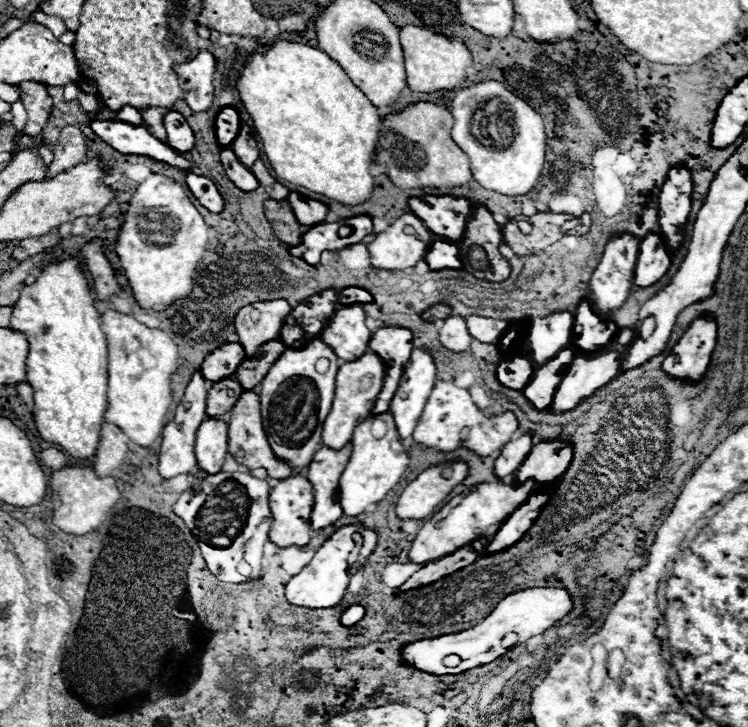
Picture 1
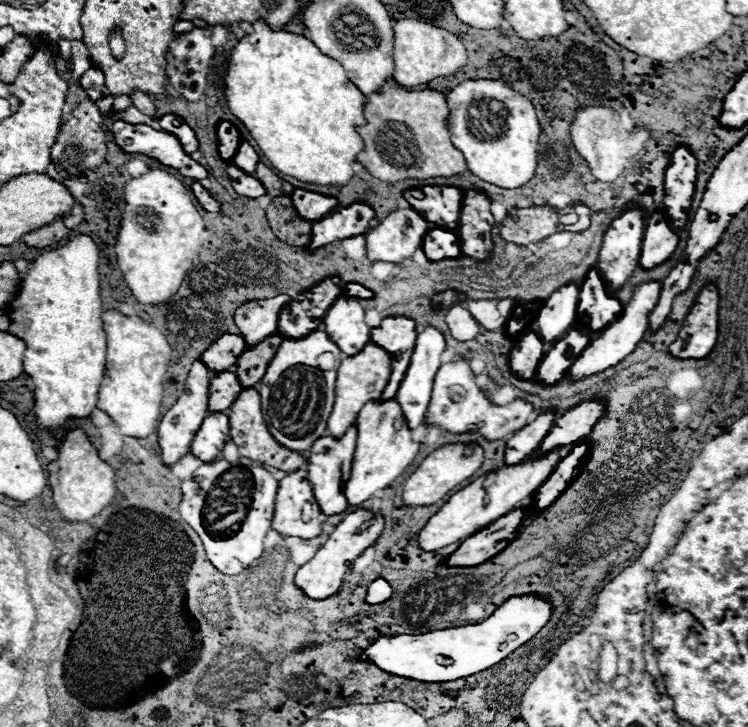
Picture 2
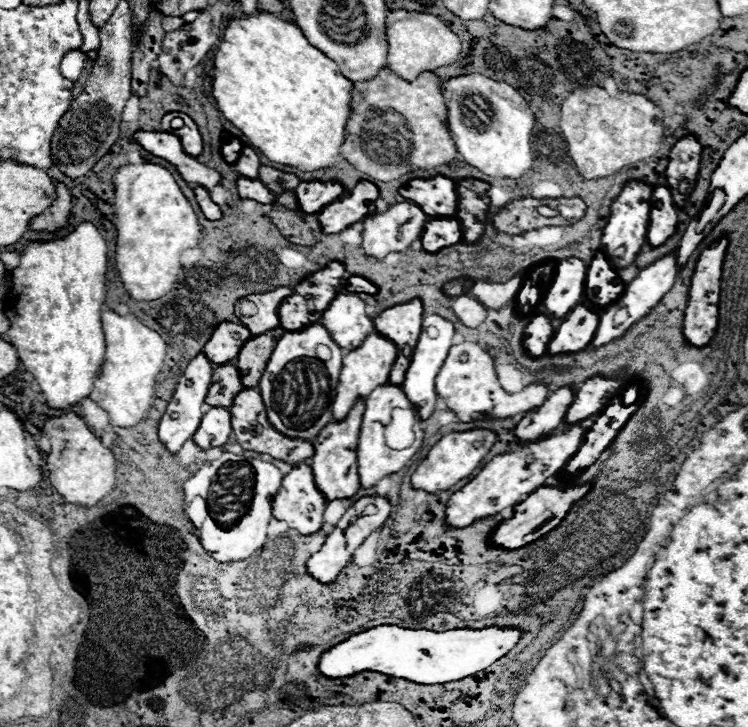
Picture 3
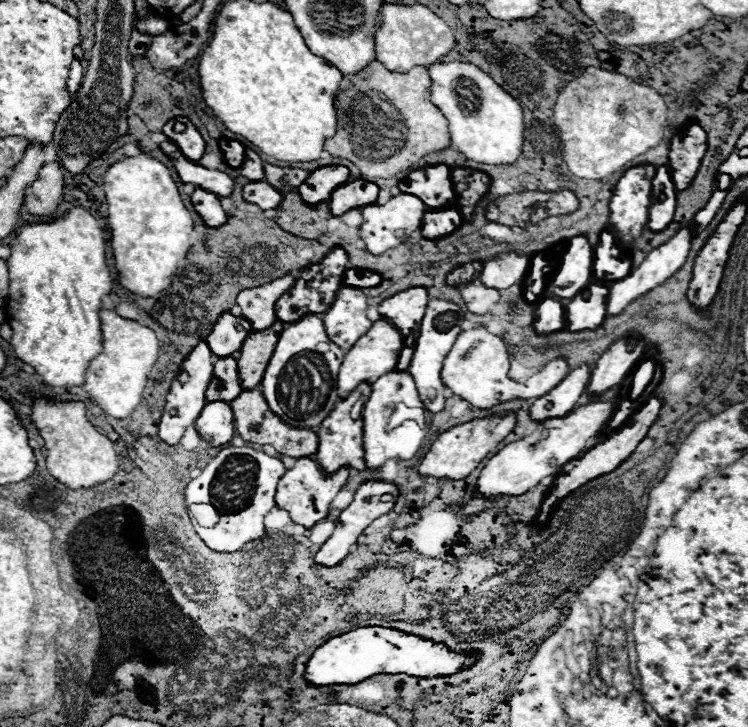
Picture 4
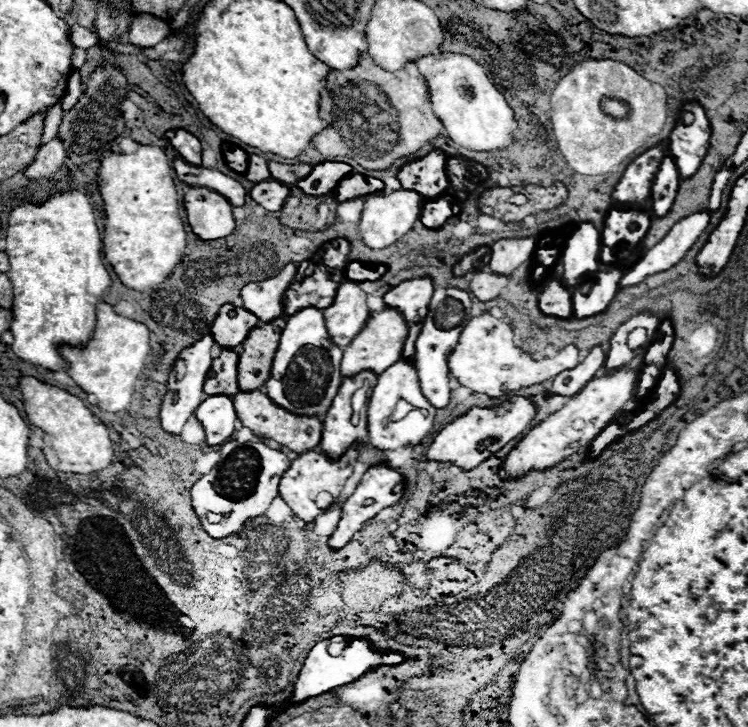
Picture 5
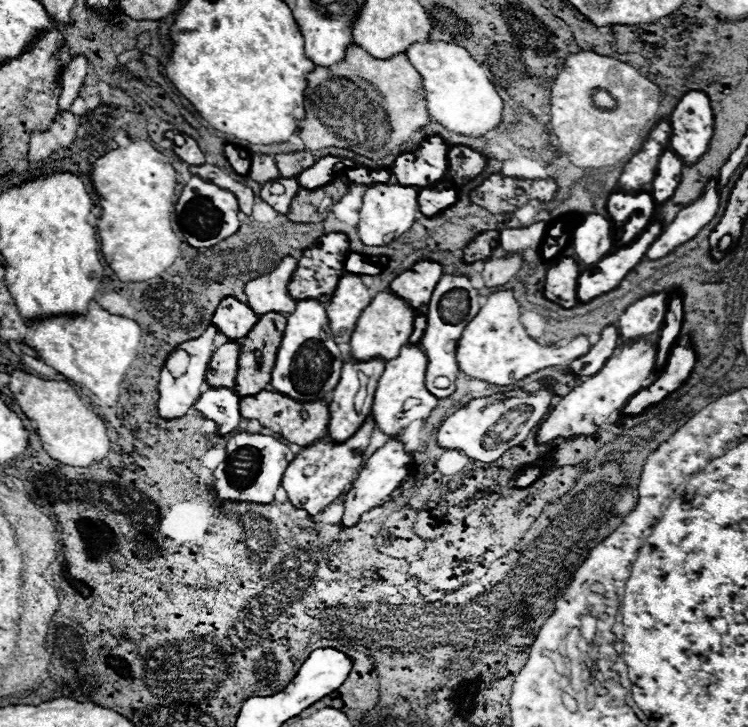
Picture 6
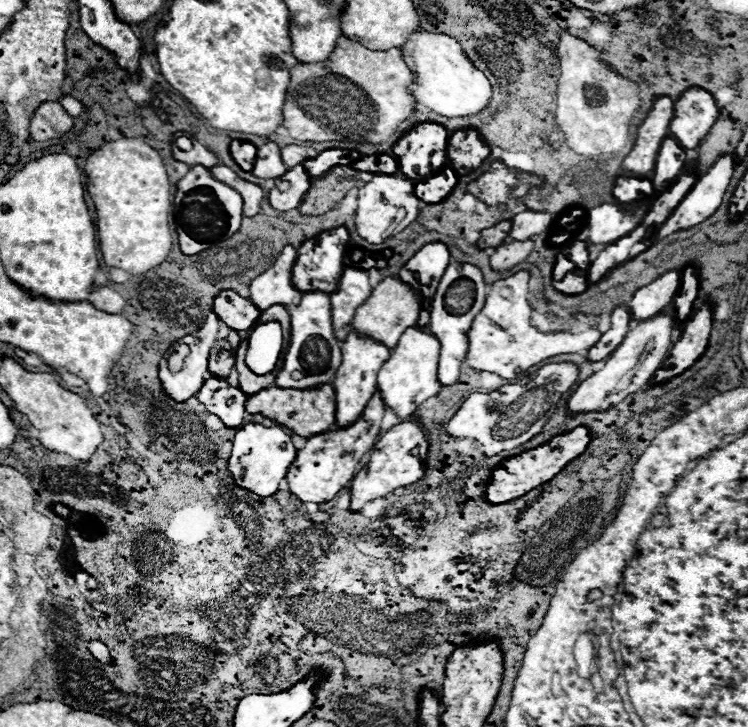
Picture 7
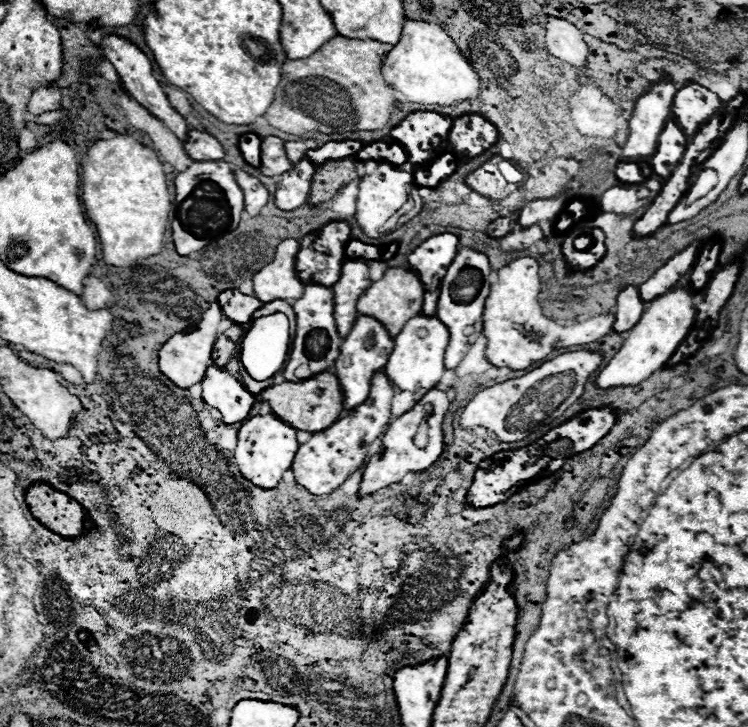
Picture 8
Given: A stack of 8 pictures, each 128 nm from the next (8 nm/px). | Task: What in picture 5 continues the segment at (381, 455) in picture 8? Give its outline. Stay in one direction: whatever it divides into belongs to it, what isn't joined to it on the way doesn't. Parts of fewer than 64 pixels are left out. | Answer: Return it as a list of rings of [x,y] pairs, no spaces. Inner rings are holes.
[[[372,466],[362,478],[360,478],[360,482],[358,482],[358,486],[356,486],[356,492],[342,504],[342,518],[340,518],[340,522],[338,522],[338,528],[332,532],[332,536],[330,536],[330,540],[328,540],[328,546],[330,548],[334,548],[334,550],[338,550],[338,548],[342,548],[342,546],[346,546],[350,540],[352,540],[352,536],[364,526],[364,522],[368,522],[370,518],[374,518],[380,510],[384,510],[386,506],[392,506],[392,504],[396,504],[400,498],[402,498],[402,494],[396,494],[396,492],[392,492],[394,490],[394,486],[398,486],[402,482],[402,476],[396,472],[396,470],[390,470],[388,466]]]

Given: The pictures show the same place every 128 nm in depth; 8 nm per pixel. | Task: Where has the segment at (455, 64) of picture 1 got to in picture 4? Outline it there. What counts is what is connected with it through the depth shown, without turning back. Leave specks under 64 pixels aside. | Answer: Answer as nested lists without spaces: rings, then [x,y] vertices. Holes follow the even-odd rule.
[[[384,4],[378,14],[378,30],[376,30],[376,54],[378,60],[392,72],[404,74],[414,66],[428,66],[440,62],[454,46],[454,34],[450,26],[438,18],[430,8],[424,6],[400,6],[400,4]]]

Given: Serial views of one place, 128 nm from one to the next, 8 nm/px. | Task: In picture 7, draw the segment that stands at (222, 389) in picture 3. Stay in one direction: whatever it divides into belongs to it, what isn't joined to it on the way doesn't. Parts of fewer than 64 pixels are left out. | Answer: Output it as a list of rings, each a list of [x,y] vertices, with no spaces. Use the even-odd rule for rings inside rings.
[[[230,330],[228,338],[218,340],[210,352],[210,364],[208,364],[208,372],[212,376],[220,376],[220,378],[228,378],[230,372],[234,370],[234,362],[236,362],[236,350],[240,344],[240,336],[238,332]]]

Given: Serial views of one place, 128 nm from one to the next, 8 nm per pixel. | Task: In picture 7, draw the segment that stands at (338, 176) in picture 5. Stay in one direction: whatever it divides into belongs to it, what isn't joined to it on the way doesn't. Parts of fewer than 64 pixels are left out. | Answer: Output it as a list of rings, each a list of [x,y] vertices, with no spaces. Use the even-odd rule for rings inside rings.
[[[332,148],[332,150],[320,152],[320,154],[318,154],[316,158],[312,158],[312,160],[306,160],[306,162],[304,162],[304,168],[306,168],[306,172],[308,172],[310,178],[318,178],[318,176],[322,176],[324,172],[328,172],[328,170],[334,168],[334,166],[350,166],[350,164],[354,164],[354,162],[360,160],[360,158],[362,158],[362,156],[360,156],[356,150],[346,152],[346,150]]]

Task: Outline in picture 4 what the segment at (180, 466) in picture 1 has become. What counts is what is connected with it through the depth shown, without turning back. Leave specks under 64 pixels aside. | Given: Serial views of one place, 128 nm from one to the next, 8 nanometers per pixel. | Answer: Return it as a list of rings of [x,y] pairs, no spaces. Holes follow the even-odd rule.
[[[200,342],[194,348],[194,352],[188,354],[188,358],[182,362],[182,370],[186,370],[190,378],[188,378],[186,384],[172,382],[170,392],[166,396],[166,406],[164,406],[164,412],[162,412],[162,420],[160,420],[160,426],[158,426],[160,440],[164,440],[170,446],[180,442],[182,434],[186,432],[186,428],[196,422],[196,418],[200,416],[200,412],[202,412],[202,408],[206,404],[204,392],[206,392],[206,388],[210,384],[210,378],[212,378],[212,352],[210,352],[206,342]]]

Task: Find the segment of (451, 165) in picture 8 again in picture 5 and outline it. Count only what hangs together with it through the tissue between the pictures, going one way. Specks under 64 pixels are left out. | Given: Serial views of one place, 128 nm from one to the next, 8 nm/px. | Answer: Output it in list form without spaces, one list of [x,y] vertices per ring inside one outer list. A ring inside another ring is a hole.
[[[440,196],[436,200],[424,200],[424,208],[422,208],[422,224],[426,228],[440,228],[448,222],[448,218],[460,214],[460,206],[456,202],[456,198],[452,196]]]

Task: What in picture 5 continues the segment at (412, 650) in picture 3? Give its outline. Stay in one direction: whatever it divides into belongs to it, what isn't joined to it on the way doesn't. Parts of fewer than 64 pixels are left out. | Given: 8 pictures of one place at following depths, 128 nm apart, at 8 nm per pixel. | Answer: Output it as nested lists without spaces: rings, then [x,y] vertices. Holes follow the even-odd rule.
[[[332,636],[328,640],[318,642],[308,658],[304,660],[304,666],[300,670],[300,676],[294,684],[294,694],[292,694],[292,702],[302,702],[308,696],[318,696],[324,692],[330,692],[336,686],[344,686],[350,682],[356,682],[362,674],[366,674],[368,670],[374,670],[376,666],[382,664],[402,664],[406,662],[406,656],[402,652],[380,652],[376,650],[366,638],[350,638],[350,636]]]

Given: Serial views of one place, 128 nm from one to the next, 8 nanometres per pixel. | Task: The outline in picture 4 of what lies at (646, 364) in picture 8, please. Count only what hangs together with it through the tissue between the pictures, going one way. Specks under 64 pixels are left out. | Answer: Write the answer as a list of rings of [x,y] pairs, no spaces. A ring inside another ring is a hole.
[[[596,398],[574,408],[574,412],[568,414],[566,418],[562,416],[544,420],[536,432],[504,446],[496,456],[492,456],[486,462],[476,480],[478,492],[484,498],[492,500],[494,496],[520,496],[530,488],[538,486],[542,478],[558,472],[564,464],[568,464],[576,456],[586,452],[586,448],[590,448],[590,444],[600,434],[602,426],[610,420],[614,406],[616,406],[614,398]]]

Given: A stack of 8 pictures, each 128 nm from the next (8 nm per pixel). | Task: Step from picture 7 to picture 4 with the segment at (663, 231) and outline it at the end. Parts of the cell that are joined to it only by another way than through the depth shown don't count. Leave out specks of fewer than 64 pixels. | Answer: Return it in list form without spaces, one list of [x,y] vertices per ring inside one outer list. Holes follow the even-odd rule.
[[[684,226],[680,232],[676,232],[676,236],[672,236],[672,240],[668,240],[668,244],[662,244],[660,248],[656,248],[656,252],[650,252],[646,256],[646,260],[626,276],[626,280],[618,280],[618,282],[610,284],[608,304],[606,304],[606,318],[624,312],[624,308],[628,304],[632,304],[642,294],[648,294],[656,286],[664,284],[670,276],[674,276],[682,268],[682,264],[686,262],[686,256],[690,252],[690,244],[692,244],[692,232],[690,232],[690,226]]]

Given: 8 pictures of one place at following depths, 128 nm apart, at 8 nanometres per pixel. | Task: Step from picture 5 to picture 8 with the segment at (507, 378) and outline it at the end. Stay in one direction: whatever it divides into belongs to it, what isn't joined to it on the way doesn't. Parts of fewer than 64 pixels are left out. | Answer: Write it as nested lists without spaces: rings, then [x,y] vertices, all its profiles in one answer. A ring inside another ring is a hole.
[[[534,258],[512,260],[508,266],[498,270],[498,282],[490,288],[490,296],[486,298],[482,312],[482,334],[486,338],[484,356],[498,368],[506,366],[510,370],[524,370],[558,348],[590,344],[612,330],[614,318],[610,316],[594,316],[574,326],[558,326],[556,322],[544,318],[542,308],[536,302],[536,296],[540,292],[538,268],[540,266]]]

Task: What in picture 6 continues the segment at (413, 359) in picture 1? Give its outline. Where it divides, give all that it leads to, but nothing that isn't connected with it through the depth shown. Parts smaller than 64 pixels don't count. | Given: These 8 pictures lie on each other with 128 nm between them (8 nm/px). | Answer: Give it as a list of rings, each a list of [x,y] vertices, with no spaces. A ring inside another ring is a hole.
[[[444,274],[430,298],[428,304],[428,326],[424,330],[424,336],[420,338],[420,346],[428,356],[428,368],[426,368],[426,388],[428,392],[432,392],[436,398],[448,398],[454,392],[454,386],[446,388],[446,390],[438,390],[434,386],[434,380],[438,376],[448,378],[450,382],[456,380],[458,374],[458,364],[456,364],[456,344],[460,340],[462,330],[466,328],[466,324],[478,314],[480,310],[480,296],[478,290],[472,288],[470,280],[466,276],[450,276]]]

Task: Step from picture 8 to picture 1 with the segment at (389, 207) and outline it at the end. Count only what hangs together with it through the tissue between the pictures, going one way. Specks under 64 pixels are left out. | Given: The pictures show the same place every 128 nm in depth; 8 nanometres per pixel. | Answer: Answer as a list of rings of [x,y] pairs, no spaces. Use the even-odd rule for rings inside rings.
[[[402,214],[370,244],[370,262],[378,270],[406,270],[422,260],[432,244],[432,234],[416,214]],[[410,228],[412,234],[406,232]]]

